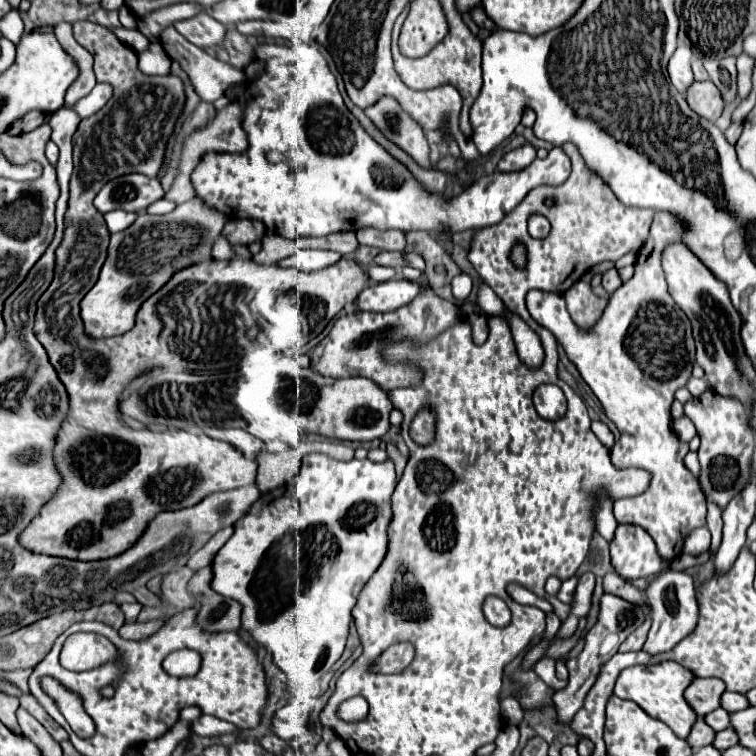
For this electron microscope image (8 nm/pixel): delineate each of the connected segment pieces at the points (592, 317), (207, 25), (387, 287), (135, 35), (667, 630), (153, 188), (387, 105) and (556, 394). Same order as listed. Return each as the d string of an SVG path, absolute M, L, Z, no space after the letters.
M573 284L563 296L565 296L567 312L571 320L581 328L591 328L593 322L599 320L607 304L605 298L599 298L593 294L589 284Z
M197 14L189 20L181 20L175 22L175 28L179 34L183 34L189 42L193 42L195 46L215 46L225 38L227 26L223 26L221 22L213 20L209 14Z
M393 278L379 284L369 284L355 300L357 310L361 312L389 312L397 306L405 306L411 302L419 292L419 286L415 282Z
M124 27L110 28L120 41L131 47L136 53L146 50L150 41L138 29L126 29Z
M665 570L659 576L655 576L643 592L645 592L647 604L651 606L651 618L653 618L653 624L651 624L651 630L649 630L649 636L647 636L643 650L649 654L667 652L679 640L683 640L697 624L697 616L699 616L697 610L699 608L697 608L697 600L695 600L693 578L687 572Z
M125 174L109 180L95 196L95 208L103 214L111 210L143 212L151 202L163 198L163 188L157 178L145 174Z
M385 96L365 112L389 140L399 144L405 152L409 152L421 166L431 166L429 146L421 126L413 122L393 98Z
M553 384L539 386L533 394L533 403L537 412L547 420L557 420L567 410L567 402L561 388Z

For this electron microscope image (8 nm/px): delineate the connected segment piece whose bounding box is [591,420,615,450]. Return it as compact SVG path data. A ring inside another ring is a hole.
M593 422L591 424L591 430L593 430L593 434L601 440L601 444L605 446L605 448L613 448L613 444L615 444L615 438L613 438L613 432L607 428L607 424L603 424L603 422Z

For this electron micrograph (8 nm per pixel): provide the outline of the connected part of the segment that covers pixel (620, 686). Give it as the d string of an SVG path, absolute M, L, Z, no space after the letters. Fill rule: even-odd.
M665 660L655 666L631 666L619 674L615 684L615 696L637 702L649 716L665 722L679 738L685 740L695 724L695 712L685 702L683 692L693 682L693 678L695 676L687 668L673 660Z

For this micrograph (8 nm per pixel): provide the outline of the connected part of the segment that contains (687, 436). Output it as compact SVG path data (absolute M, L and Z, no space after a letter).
M681 416L677 420L673 420L673 432L679 436L679 440L683 442L691 442L691 438L697 434L693 422L687 416Z

